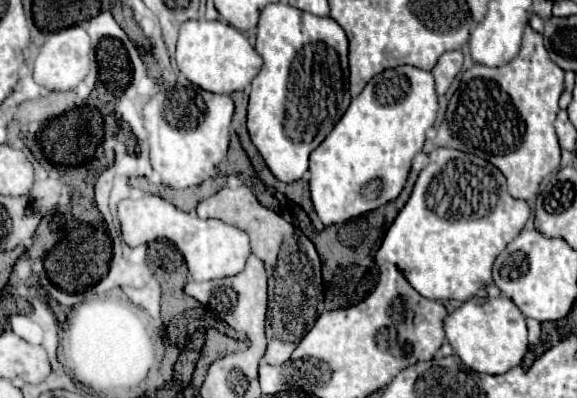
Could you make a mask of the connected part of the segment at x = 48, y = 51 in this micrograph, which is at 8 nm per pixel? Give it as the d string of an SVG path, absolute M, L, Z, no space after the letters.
M72 25L68 29L60 29L48 33L48 39L40 47L40 53L34 63L34 81L50 91L68 91L76 89L76 85L86 77L90 69L90 37L80 25Z

